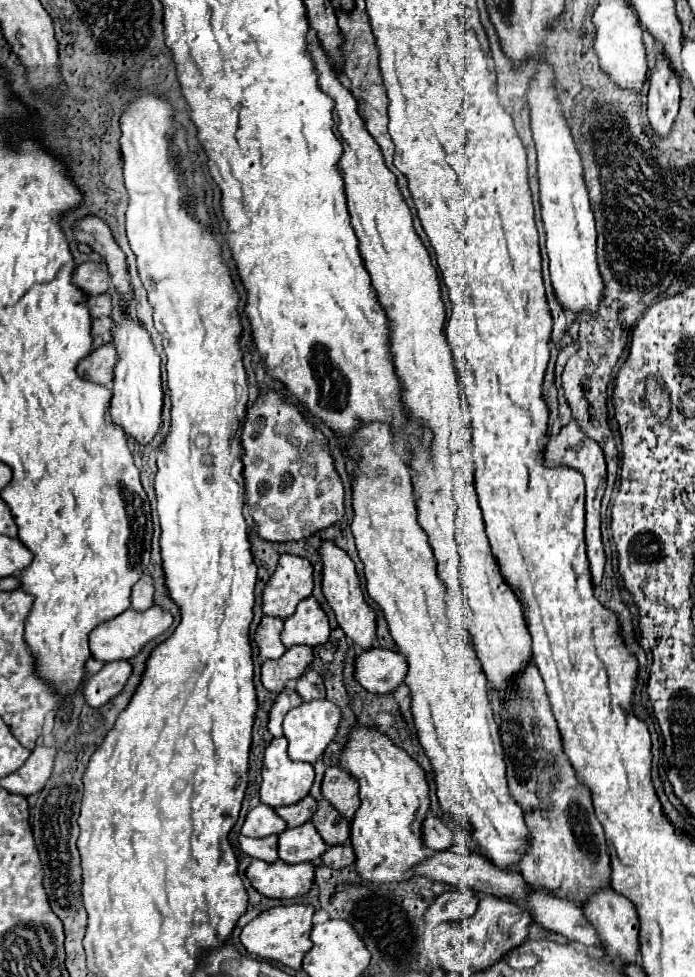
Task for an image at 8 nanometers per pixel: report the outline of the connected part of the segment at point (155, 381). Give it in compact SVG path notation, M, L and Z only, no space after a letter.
M118 314L112 332L118 364L114 368L114 388L110 400L110 416L116 426L124 430L128 438L136 444L150 444L162 428L162 382L160 382L160 356L156 354L150 334L142 328L138 320L126 314Z

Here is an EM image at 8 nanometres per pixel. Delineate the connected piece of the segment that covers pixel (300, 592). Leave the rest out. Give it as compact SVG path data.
M282 554L278 568L264 588L264 614L278 616L282 620L296 612L300 600L312 596L314 568L308 558Z

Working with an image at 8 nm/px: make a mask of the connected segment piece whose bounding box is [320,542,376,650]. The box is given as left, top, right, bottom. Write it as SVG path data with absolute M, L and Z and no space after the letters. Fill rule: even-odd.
M322 542L320 554L322 554L322 560L324 560L322 590L324 590L324 596L326 596L328 604L332 606L332 610L336 614L336 620L338 620L340 628L362 650L374 648L376 646L376 614L366 604L366 600L362 598L362 588L360 588L360 580L358 580L354 562L348 558L348 554L344 550L340 550L332 542Z

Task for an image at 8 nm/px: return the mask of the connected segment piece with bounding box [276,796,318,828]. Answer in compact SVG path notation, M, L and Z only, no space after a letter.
M306 796L306 798L300 800L298 804L276 808L276 814L278 814L282 820L286 820L288 828L292 828L292 826L306 824L306 822L314 816L316 808L318 808L318 802L316 802L312 796Z

